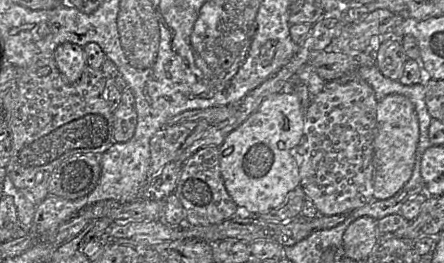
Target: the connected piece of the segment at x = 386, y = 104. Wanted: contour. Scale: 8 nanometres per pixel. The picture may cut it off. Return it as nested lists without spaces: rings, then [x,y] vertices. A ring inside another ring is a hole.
[[[391,94],[378,102],[373,139],[375,200],[393,197],[408,182],[413,172],[419,134],[418,117],[414,105],[407,97]]]

